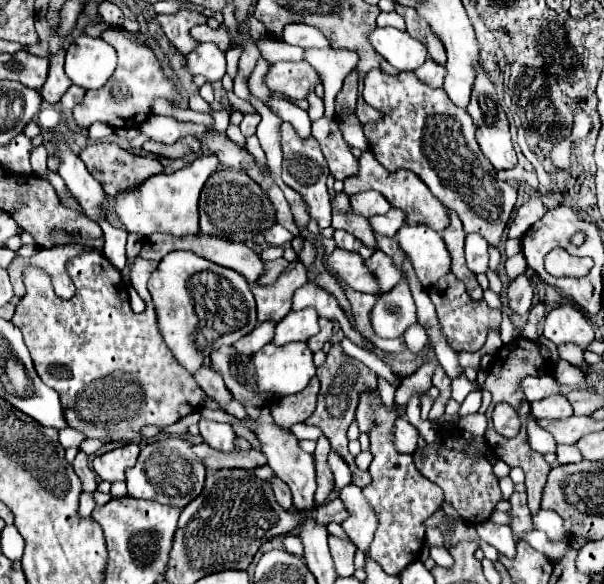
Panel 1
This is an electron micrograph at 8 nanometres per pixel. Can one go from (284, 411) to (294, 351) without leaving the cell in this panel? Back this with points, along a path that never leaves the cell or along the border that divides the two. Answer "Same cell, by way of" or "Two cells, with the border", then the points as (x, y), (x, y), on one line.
Two cells, with the border (275, 401), (280, 399), (280, 397), (301, 392), (316, 377)

